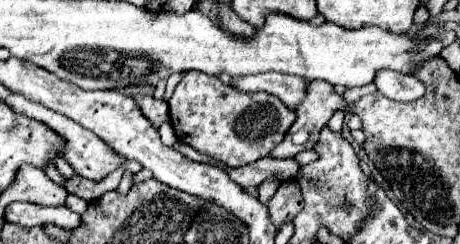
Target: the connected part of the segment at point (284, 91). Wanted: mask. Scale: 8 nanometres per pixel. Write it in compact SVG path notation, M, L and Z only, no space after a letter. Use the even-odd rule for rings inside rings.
M264 72L264 74L250 74L250 76L232 76L230 80L232 88L238 88L240 92L268 92L280 98L288 108L296 108L302 98L306 96L308 80L302 80L300 76L280 74L280 72Z

